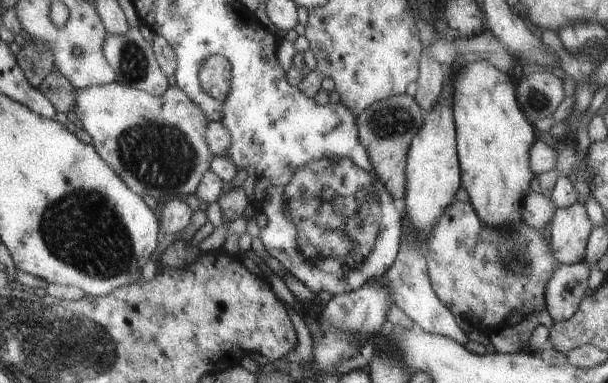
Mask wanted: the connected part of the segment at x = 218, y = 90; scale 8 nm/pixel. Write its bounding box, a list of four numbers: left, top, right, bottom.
[198,55,232,101]

